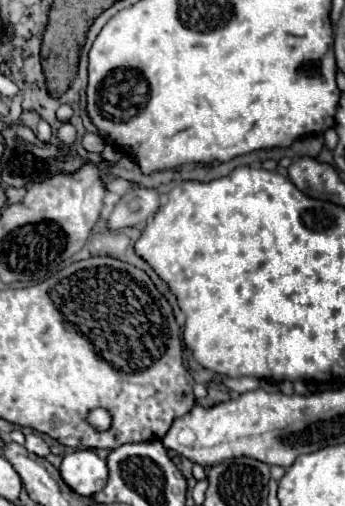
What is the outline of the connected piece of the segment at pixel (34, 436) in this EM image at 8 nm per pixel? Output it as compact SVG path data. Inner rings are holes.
M36 431L26 436L26 444L24 444L24 446L26 446L28 452L32 452L32 454L36 454L36 456L42 456L42 458L46 458L46 456L50 454L48 444L44 442L42 435Z

